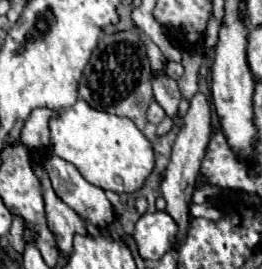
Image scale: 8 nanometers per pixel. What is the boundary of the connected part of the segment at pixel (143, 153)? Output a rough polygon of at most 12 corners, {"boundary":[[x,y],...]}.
{"boundary":[[81,97],[49,121],[51,151],[95,187],[137,191],[155,165],[127,117]]}

